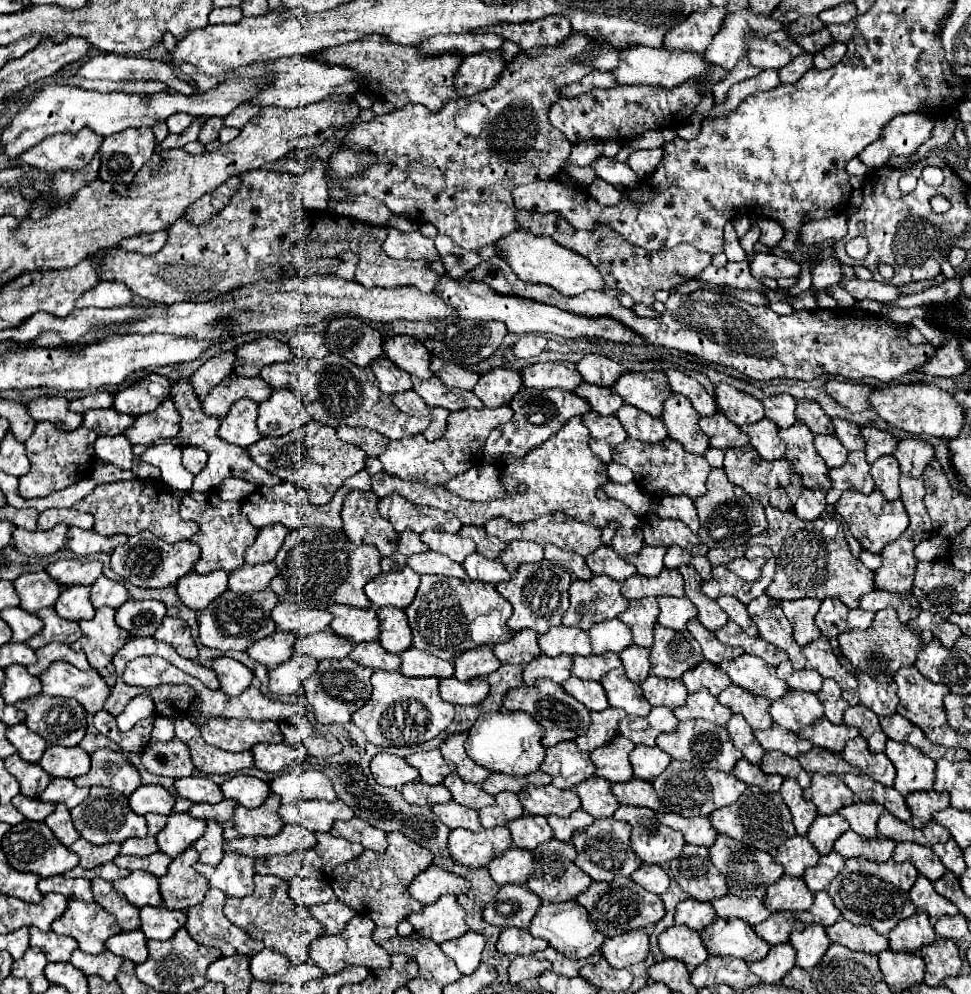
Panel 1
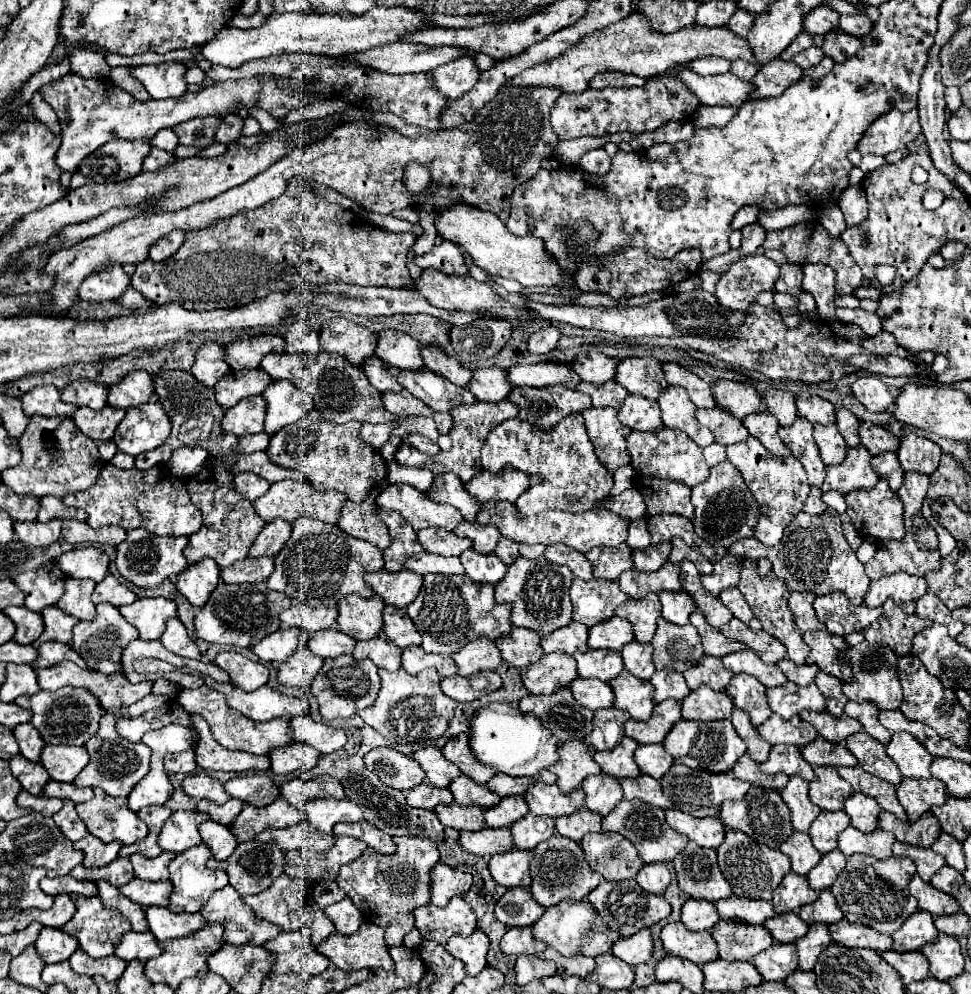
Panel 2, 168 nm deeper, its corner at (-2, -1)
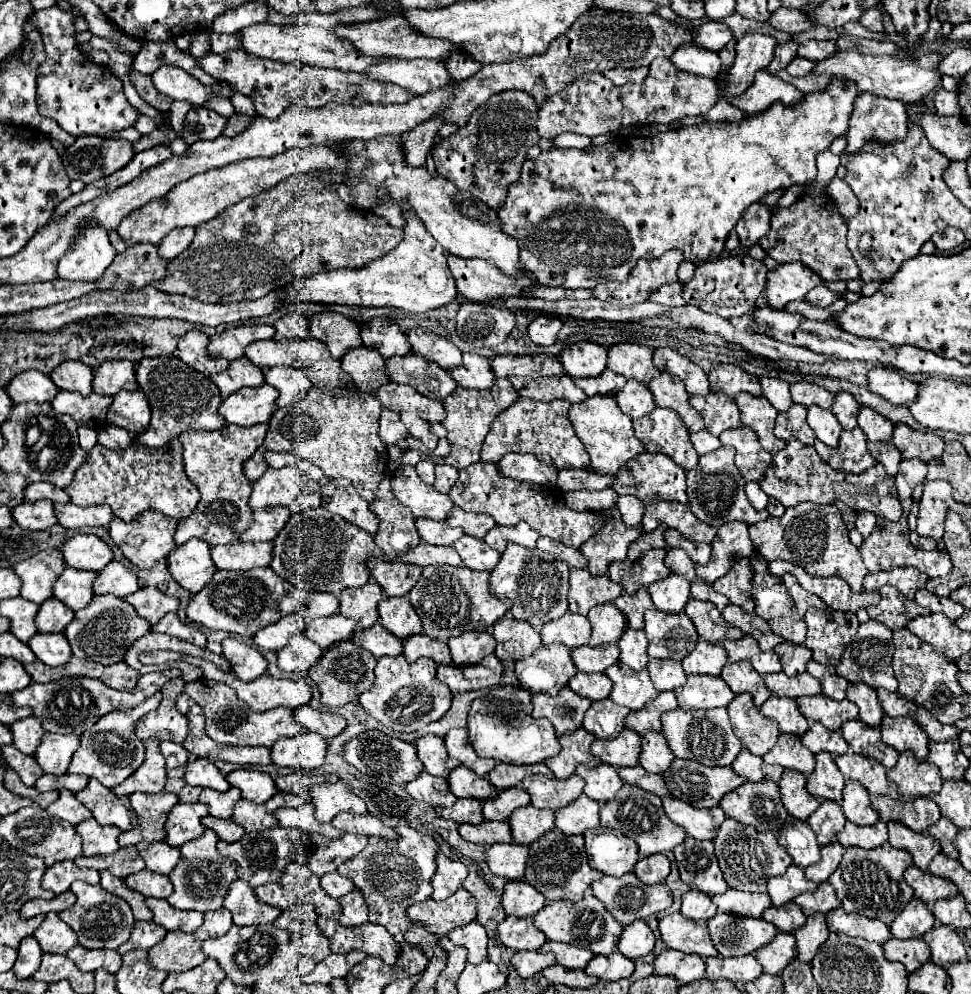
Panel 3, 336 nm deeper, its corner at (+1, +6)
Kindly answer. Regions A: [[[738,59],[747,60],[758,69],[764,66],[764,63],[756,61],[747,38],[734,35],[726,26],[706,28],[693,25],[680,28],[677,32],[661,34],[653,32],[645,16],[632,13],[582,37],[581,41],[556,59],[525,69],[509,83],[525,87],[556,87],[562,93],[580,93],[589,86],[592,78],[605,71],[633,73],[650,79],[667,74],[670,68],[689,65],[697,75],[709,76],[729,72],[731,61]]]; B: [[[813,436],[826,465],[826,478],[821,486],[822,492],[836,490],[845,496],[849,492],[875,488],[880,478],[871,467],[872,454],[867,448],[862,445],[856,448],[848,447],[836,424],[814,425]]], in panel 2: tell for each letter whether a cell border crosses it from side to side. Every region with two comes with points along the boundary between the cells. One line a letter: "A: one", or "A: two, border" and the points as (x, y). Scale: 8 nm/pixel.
A: two, border (730, 61), (718, 55), (710, 54), (697, 56), (687, 64)
B: two, border (848, 447), (844, 458), (838, 464), (826, 465)

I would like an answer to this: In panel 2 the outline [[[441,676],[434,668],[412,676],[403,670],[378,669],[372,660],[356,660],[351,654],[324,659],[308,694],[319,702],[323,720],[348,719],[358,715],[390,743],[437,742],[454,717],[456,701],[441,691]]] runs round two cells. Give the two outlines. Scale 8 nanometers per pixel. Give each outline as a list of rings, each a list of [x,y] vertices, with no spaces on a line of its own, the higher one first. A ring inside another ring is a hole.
[[[344,654],[337,658],[324,659],[323,666],[308,688],[308,694],[317,698],[323,720],[335,720],[351,718],[361,709],[371,706],[377,698],[379,689],[380,676],[374,662],[368,659],[356,660],[353,655]]]
[[[403,667],[396,671],[378,669],[378,676],[380,689],[375,702],[357,712],[365,724],[395,744],[431,744],[445,735],[454,717],[456,701],[441,691],[441,676],[434,668],[422,670],[415,676],[405,672]]]

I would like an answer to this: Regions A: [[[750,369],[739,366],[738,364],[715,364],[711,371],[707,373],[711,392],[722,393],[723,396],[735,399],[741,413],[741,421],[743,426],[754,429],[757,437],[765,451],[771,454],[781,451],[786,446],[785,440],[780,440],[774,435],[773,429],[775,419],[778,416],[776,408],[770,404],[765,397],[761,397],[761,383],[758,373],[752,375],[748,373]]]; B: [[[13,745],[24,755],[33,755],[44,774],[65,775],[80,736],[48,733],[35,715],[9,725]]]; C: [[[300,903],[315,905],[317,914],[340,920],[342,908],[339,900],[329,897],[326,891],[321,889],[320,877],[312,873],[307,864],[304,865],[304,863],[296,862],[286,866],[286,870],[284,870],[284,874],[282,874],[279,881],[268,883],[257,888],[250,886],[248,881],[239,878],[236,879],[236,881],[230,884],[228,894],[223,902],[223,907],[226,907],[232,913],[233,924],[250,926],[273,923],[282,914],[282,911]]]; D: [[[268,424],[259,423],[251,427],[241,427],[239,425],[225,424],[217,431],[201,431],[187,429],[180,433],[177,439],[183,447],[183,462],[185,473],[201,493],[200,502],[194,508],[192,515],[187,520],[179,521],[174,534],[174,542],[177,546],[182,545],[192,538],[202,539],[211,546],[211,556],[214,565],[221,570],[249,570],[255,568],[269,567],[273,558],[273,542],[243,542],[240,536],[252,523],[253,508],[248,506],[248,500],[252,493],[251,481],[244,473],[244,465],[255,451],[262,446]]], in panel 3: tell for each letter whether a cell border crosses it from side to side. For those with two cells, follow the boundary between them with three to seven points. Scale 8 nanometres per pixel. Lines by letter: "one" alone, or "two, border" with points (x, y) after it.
A: two, border (760, 396), (753, 396), (749, 392), (743, 391), (735, 398)
B: two, border (47, 732), (35, 748), (34, 755)
C: two, border (255, 888), (254, 892), (260, 900), (282, 910)
D: two, border (238, 540), (233, 540), (226, 544), (213, 544), (211, 546)

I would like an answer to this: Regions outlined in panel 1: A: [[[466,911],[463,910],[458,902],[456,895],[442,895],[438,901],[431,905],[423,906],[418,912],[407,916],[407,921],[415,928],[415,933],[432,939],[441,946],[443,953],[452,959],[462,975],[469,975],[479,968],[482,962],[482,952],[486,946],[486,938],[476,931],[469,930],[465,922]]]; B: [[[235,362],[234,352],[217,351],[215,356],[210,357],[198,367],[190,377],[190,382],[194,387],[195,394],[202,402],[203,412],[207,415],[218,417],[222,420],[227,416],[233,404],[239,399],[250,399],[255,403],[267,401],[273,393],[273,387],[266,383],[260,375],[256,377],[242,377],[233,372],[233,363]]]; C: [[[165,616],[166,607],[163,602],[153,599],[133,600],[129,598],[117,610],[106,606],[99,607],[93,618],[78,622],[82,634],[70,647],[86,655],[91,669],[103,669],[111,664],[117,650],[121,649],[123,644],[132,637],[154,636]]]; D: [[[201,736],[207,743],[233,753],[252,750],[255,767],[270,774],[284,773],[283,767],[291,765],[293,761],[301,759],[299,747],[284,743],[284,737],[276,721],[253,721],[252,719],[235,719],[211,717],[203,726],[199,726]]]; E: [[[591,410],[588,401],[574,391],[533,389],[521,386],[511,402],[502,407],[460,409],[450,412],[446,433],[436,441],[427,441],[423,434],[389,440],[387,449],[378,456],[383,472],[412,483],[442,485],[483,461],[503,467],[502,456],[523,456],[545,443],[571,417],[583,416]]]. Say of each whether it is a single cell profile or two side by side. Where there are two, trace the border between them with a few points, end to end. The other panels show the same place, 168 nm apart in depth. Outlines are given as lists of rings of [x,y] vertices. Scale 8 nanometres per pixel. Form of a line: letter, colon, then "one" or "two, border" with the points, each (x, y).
A: two, border (468, 930), (460, 936), (450, 938), (439, 945)
B: two, border (234, 372), (223, 378), (204, 397), (202, 402)
C: two, border (116, 610), (113, 615), (114, 621), (132, 636)
D: two, border (283, 742), (258, 742), (252, 749)
E: two, border (509, 404), (513, 414), (509, 420), (499, 424), (487, 436), (481, 452), (482, 458)

